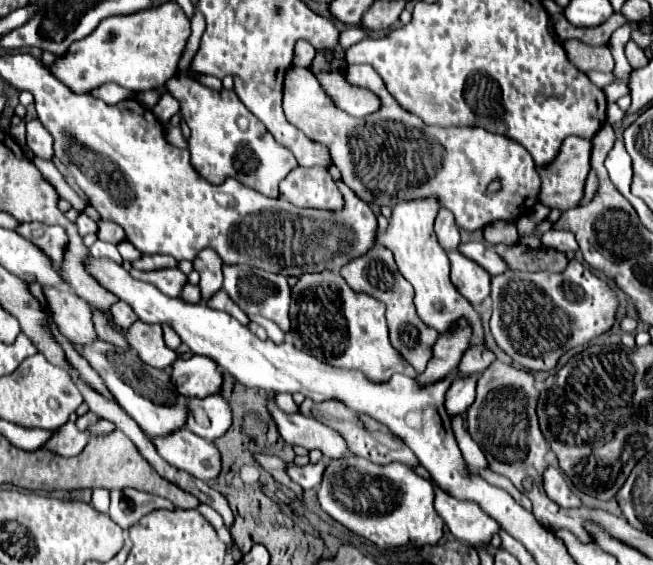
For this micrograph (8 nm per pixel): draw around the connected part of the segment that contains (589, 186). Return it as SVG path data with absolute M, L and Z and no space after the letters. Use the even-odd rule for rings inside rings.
M590 171L588 177L586 177L586 185L584 185L584 197L580 199L578 205L586 205L586 203L590 203L592 197L596 195L596 191L598 191L598 177L596 177L594 171Z

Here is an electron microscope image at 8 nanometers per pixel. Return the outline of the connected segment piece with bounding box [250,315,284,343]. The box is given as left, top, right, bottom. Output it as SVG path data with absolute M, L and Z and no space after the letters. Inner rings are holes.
M254 315L254 317L250 317L250 319L254 319L256 323L260 323L260 325L266 329L270 341L274 341L274 343L284 343L284 331L282 331L274 321L264 319L262 315Z

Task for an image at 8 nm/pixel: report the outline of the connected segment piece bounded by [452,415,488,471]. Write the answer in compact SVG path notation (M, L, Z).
M452 415L452 431L454 431L454 437L458 441L458 447L462 451L464 461L468 463L468 467L472 467L472 471L476 471L480 467L486 467L488 461L484 459L484 453L480 451L476 441L470 437L470 433L468 433L460 415Z

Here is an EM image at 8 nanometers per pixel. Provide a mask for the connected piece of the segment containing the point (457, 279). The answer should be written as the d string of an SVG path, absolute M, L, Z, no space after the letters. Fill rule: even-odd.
M460 251L448 253L450 281L472 303L480 305L490 295L490 275L476 261L464 257Z

